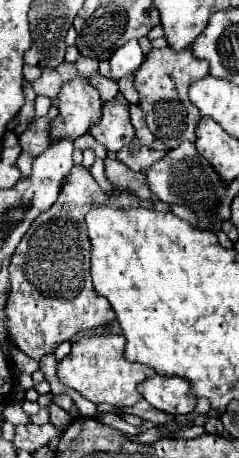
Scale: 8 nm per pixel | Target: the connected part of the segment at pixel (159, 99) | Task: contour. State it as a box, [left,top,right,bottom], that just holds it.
[135,47,209,149]

